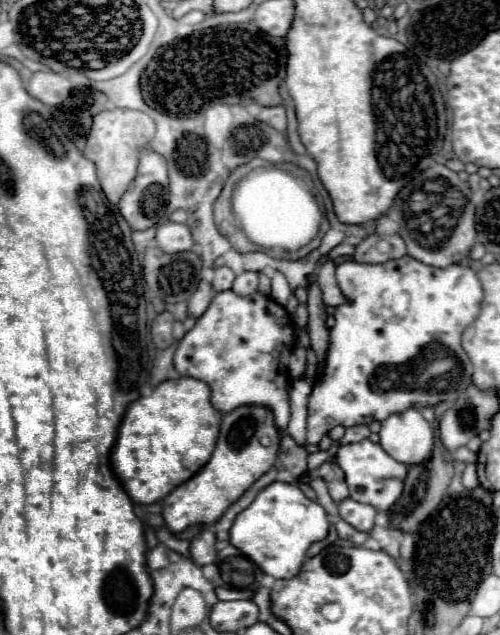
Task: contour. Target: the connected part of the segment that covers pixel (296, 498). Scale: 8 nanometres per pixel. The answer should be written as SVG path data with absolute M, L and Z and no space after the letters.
M274 481L236 515L230 529L230 543L250 557L266 575L272 575L274 579L290 579L298 575L310 545L328 537L328 529L328 515L320 503L308 499L294 483Z

